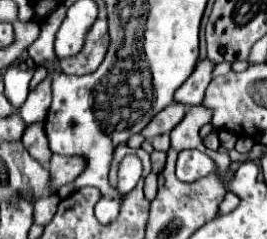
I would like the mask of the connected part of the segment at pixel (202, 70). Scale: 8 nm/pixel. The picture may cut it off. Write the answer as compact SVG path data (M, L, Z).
M202 59L198 63L198 67L194 69L194 73L188 77L188 81L176 91L174 101L192 107L192 105L200 105L204 99L204 91L212 79L212 69L214 65L210 63L210 59Z

